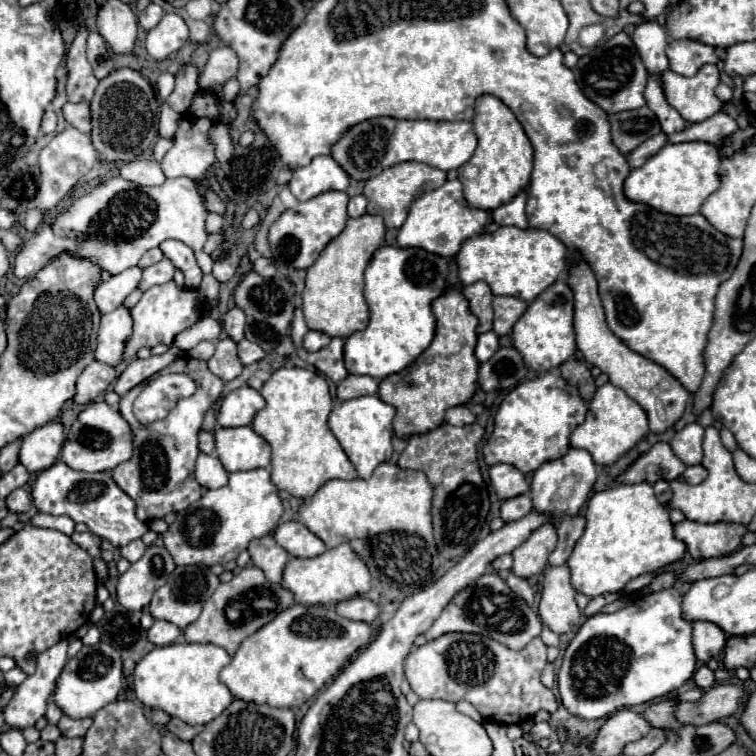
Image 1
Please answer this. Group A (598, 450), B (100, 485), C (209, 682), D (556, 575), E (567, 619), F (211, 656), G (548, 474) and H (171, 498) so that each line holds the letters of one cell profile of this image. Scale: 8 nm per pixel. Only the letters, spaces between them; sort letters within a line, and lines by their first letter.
A
B
C F
D E
G
H

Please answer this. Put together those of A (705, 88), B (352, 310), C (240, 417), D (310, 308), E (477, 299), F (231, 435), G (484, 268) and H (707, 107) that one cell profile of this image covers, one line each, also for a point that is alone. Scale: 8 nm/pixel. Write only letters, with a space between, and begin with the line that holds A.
A H
B D
C
E
F
G

